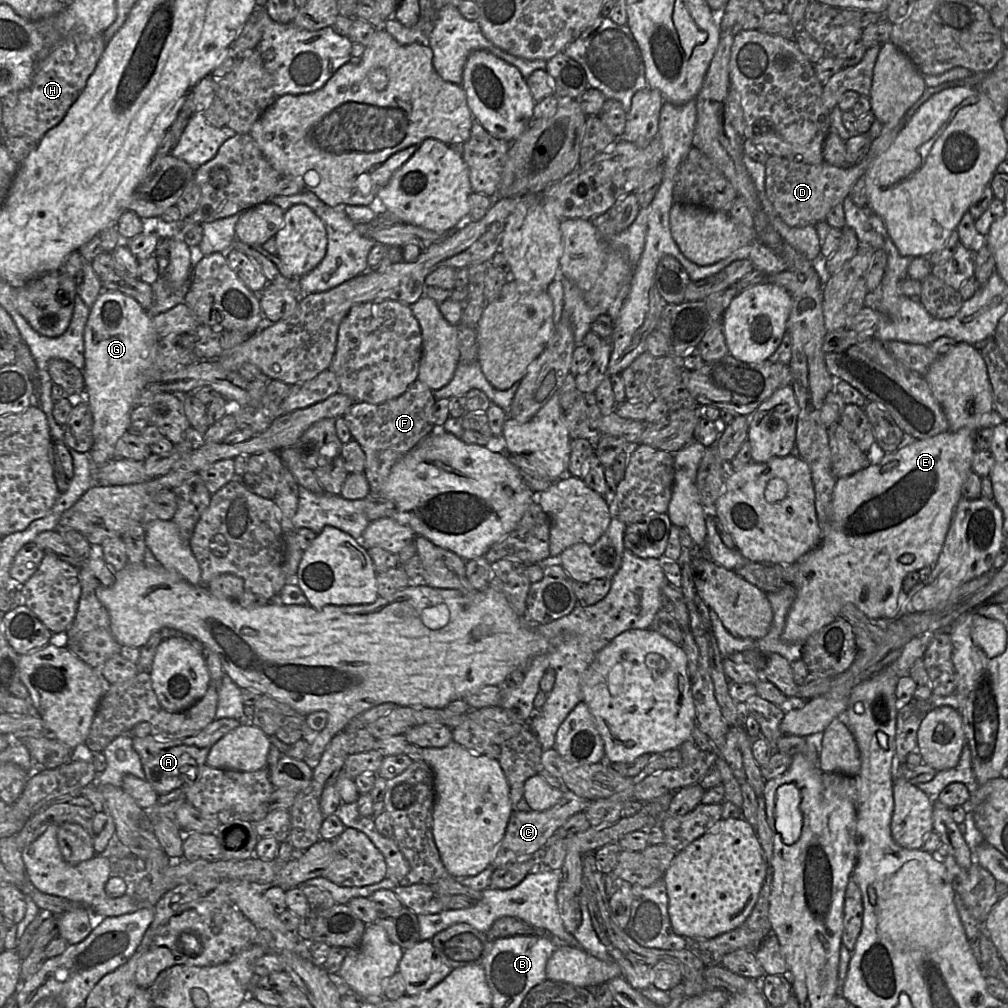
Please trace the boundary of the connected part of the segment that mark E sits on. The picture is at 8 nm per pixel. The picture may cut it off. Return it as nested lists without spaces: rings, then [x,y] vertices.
[[[965,427],[957,431],[948,430],[930,438],[915,439],[913,441],[906,441],[906,434],[904,433],[903,445],[893,452],[886,453],[878,464],[870,464],[868,467],[852,475],[836,480],[829,507],[829,520],[823,524],[821,541],[815,549],[798,560],[801,564],[793,584],[797,589],[797,596],[787,616],[785,629],[782,634],[782,639],[785,642],[802,644],[803,646],[804,642],[812,634],[841,616],[842,607],[848,602],[854,604],[867,618],[875,622],[889,622],[899,616],[903,610],[901,609],[902,603],[899,602],[898,596],[902,590],[902,583],[905,577],[909,573],[918,572],[924,567],[933,567],[939,557],[955,508],[962,498],[962,485],[972,471],[972,460],[976,452],[974,439],[977,431],[978,429]]]

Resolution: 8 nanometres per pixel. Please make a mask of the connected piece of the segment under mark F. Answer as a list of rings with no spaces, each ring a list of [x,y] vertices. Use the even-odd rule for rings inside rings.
[[[416,379],[397,398],[380,404],[355,402],[345,412],[343,418],[352,439],[359,443],[365,453],[363,472],[369,483],[369,495],[380,495],[394,464],[435,428],[433,424],[435,401],[433,391]]]

